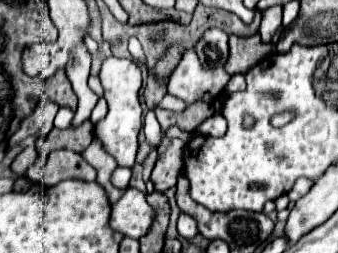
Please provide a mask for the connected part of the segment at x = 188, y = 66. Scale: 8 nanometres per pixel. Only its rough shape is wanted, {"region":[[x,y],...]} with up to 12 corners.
{"region":[[192,47],[174,71],[168,93],[214,103],[230,77],[200,65]]}

